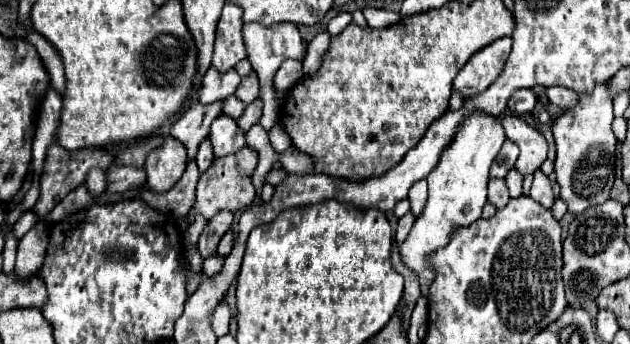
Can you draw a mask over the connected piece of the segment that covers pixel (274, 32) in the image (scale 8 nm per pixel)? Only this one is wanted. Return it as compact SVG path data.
M248 23L248 25L244 25L242 33L244 33L246 49L248 49L248 61L256 69L258 79L260 79L260 85L262 85L260 87L260 95L264 99L264 113L262 113L260 125L266 131L270 131L270 127L278 119L278 111L276 111L276 103L274 103L274 93L276 91L272 87L272 77L278 71L278 67L282 65L282 61L286 61L290 57L292 59L304 59L304 53L302 53L302 37L300 37L300 31L298 31L296 23L278 23L278 25L272 25L272 27L262 27L258 23Z

